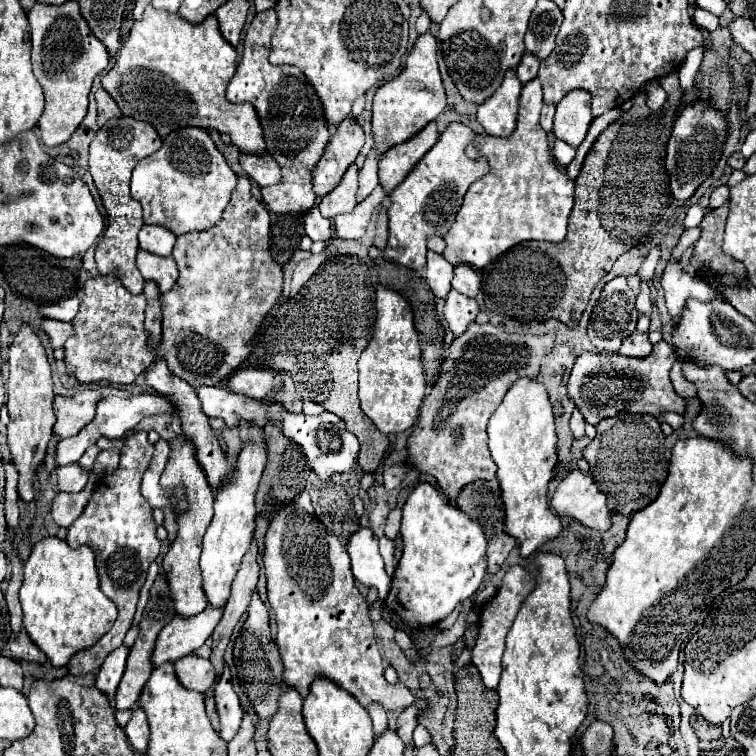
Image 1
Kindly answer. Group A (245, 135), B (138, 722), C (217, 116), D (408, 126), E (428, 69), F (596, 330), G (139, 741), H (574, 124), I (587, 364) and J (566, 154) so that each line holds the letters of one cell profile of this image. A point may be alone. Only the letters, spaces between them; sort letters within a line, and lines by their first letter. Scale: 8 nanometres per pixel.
A C
B G
D E
F
H
I
J

